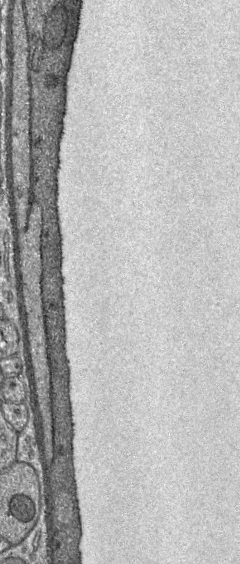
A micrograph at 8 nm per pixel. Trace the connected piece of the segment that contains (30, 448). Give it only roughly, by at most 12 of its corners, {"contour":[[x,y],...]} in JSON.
{"contour":[[31,405],[27,422],[17,433],[16,461],[34,469],[39,497],[45,487]]}

